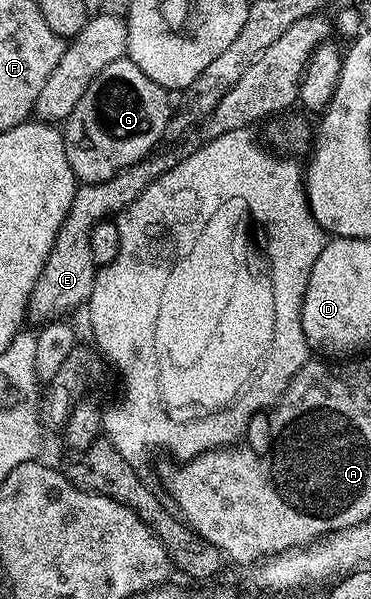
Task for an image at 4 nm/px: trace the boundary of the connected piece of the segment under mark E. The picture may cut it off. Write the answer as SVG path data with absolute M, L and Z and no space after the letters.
M152 154L141 162L134 163L112 179L106 179L104 183L84 183L76 186L69 213L55 235L55 246L35 282L28 301L28 312L32 318L41 319L40 321L61 319L67 316L65 314L90 302L97 270L91 251L91 229L104 217L110 216L107 215L110 211L124 211L157 176L175 166L176 156L159 154Z

